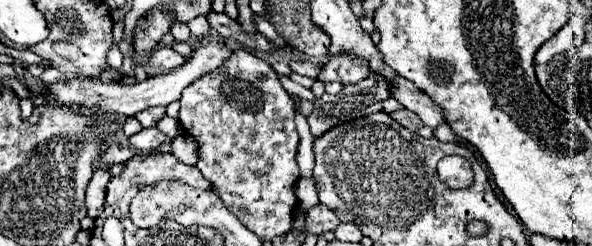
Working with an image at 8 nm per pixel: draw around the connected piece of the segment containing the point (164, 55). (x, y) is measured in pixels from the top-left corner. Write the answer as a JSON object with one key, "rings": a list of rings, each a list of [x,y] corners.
{"rings":[[[159,48],[145,62],[145,70],[149,76],[155,76],[161,72],[169,72],[173,68],[179,68],[183,64],[185,64],[185,58],[181,54],[177,54],[173,48]]]}

